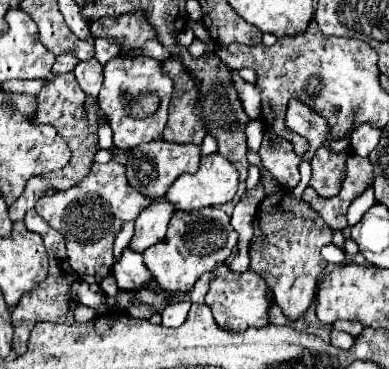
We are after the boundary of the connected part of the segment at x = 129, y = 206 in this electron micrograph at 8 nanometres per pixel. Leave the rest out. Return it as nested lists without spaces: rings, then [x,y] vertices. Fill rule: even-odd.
[[[106,162],[92,164],[88,176],[76,184],[76,188],[68,188],[68,192],[56,192],[52,198],[40,198],[36,204],[36,212],[44,216],[56,232],[64,234],[68,264],[78,274],[80,280],[88,284],[100,284],[112,272],[112,246],[114,238],[124,226],[124,222],[134,220],[144,208],[148,208],[152,200],[140,196],[128,182],[126,170],[122,164]]]

